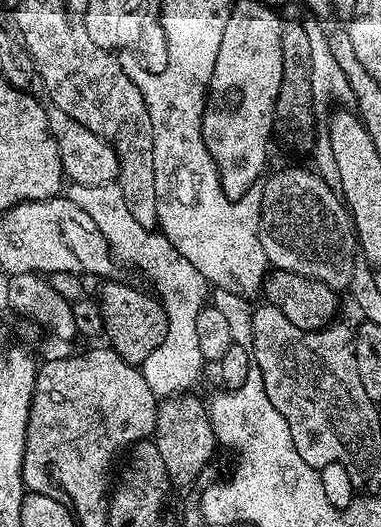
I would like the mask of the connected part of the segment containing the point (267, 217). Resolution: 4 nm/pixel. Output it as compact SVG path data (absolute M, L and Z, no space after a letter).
M284 169L263 182L264 194L260 204L262 251L266 251L266 259L272 269L285 269L318 283L326 283L326 287L331 289L344 291L349 288L358 258L356 227L341 194L328 185L318 172L308 169Z

